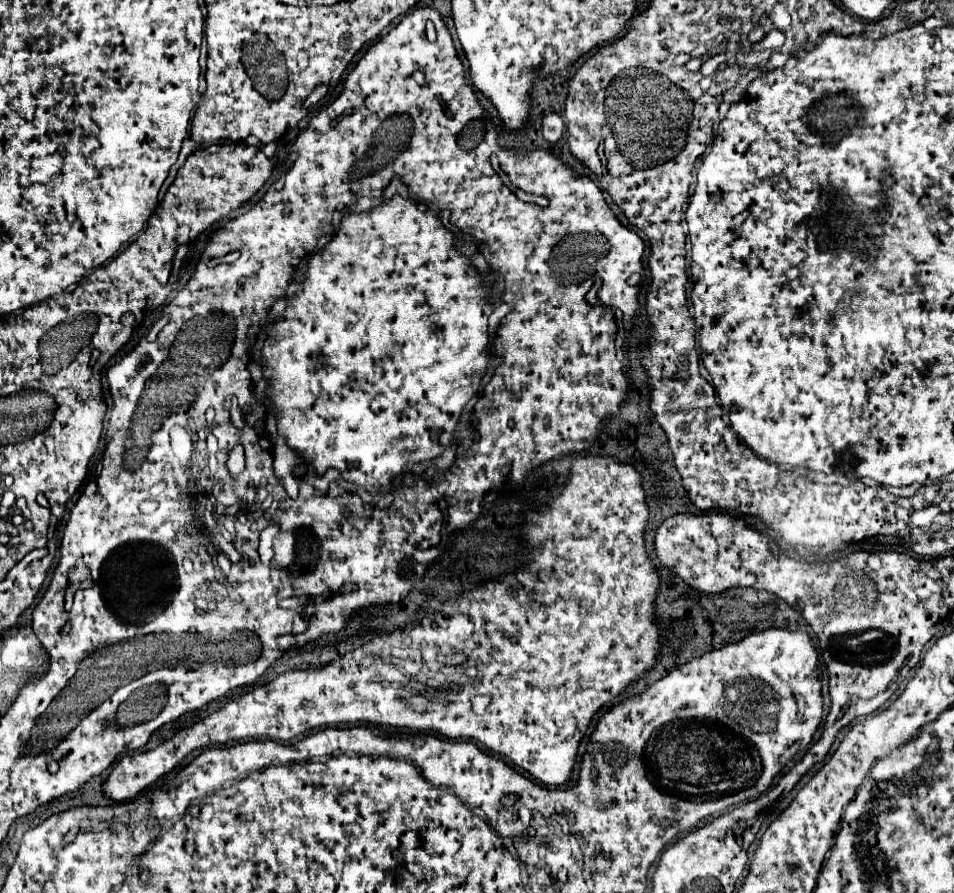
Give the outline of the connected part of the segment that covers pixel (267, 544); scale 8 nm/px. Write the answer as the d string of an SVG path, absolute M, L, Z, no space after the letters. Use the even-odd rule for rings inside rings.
M267 526L263 532L261 532L261 536L259 536L259 548L261 548L261 554L263 556L271 556L273 554L273 540L275 540L275 536L277 536L277 532L279 532L279 526Z

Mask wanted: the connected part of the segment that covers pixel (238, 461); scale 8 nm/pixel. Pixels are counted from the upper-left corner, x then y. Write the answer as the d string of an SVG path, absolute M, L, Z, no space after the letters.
M237 446L227 460L227 470L231 472L231 476L237 476L241 472L241 466L243 466L243 448Z

